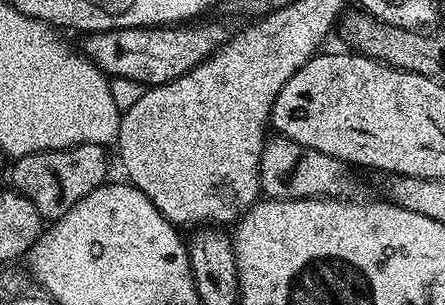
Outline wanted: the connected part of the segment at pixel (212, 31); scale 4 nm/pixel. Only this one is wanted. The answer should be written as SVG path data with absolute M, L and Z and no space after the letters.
M219 22L197 25L129 27L92 32L84 39L87 41L81 44L81 48L110 77L127 78L143 84L141 86L155 87L185 75L231 37L231 30Z

